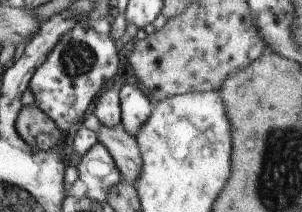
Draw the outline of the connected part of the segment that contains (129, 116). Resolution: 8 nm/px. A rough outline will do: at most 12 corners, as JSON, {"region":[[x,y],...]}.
{"region":[[140,88],[119,90],[121,125],[136,137],[150,118],[150,100]]}

